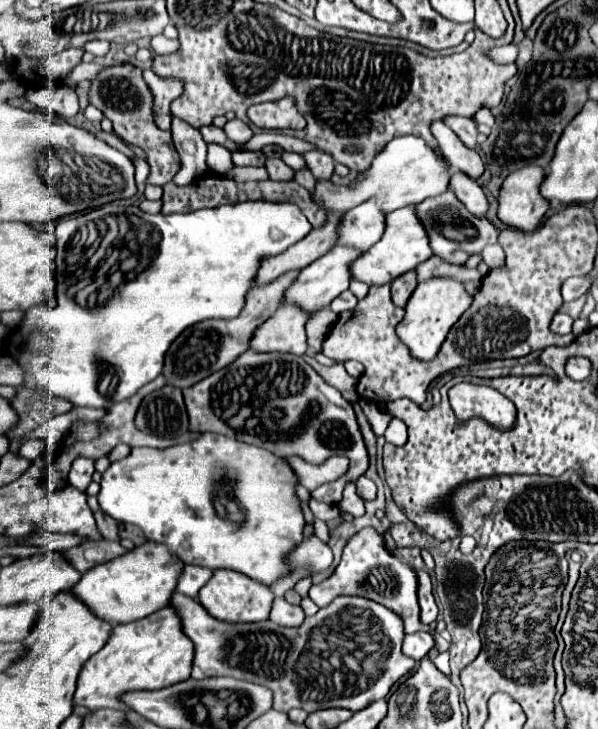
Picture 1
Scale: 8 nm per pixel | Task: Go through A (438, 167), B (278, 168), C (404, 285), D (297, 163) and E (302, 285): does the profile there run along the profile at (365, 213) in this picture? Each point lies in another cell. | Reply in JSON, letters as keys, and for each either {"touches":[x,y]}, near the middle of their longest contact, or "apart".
{"A":{"touches":[367,200]},"B":"apart","C":"apart","D":"apart","E":{"touches":[349,247]}}

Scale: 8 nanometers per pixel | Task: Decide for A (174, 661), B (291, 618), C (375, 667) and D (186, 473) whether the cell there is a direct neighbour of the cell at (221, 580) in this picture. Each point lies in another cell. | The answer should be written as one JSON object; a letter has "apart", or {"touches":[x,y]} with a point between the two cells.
{"A":"apart","B":{"touches":[271,608]},"C":{"touches":[223,620]},"D":{"touches":[243,575]}}

